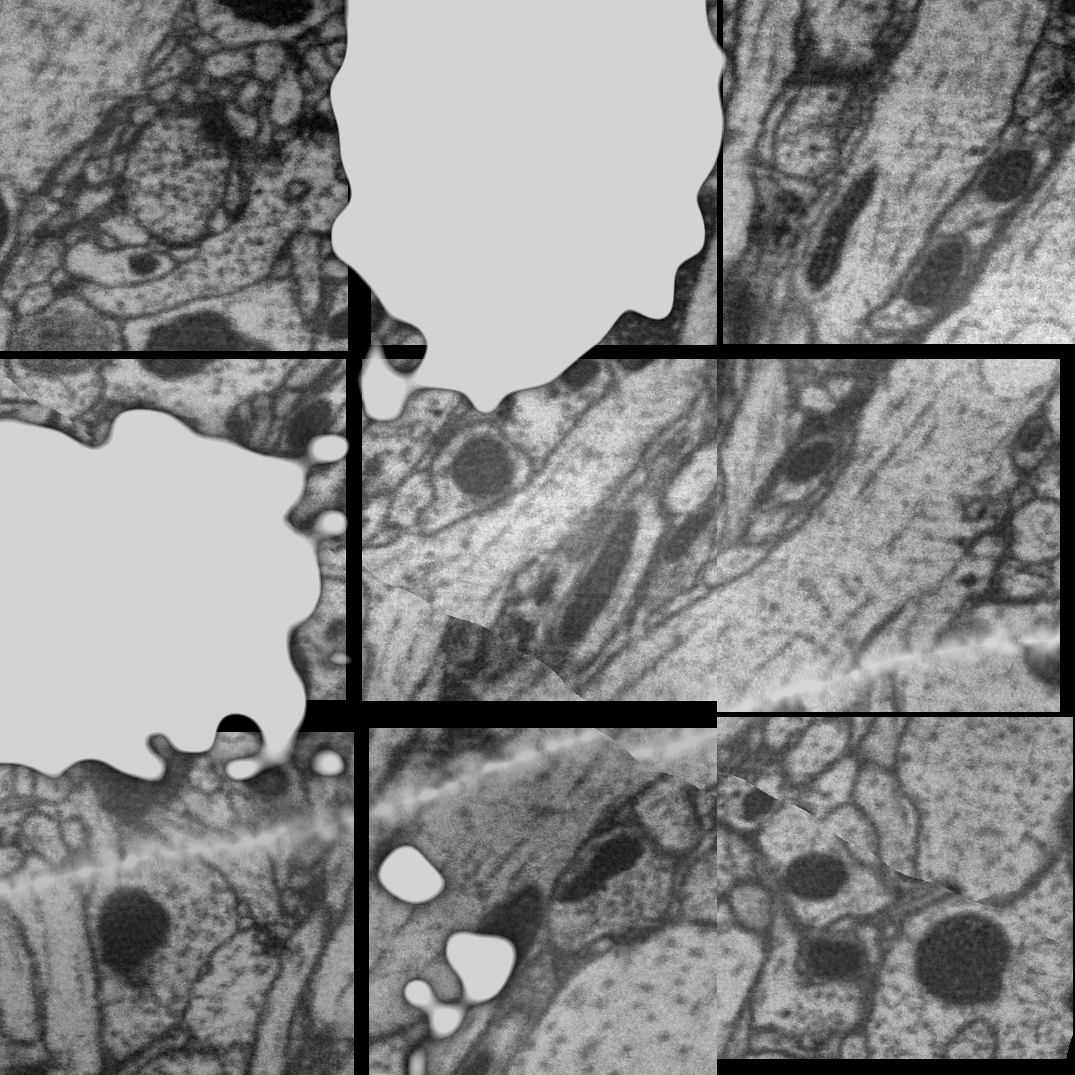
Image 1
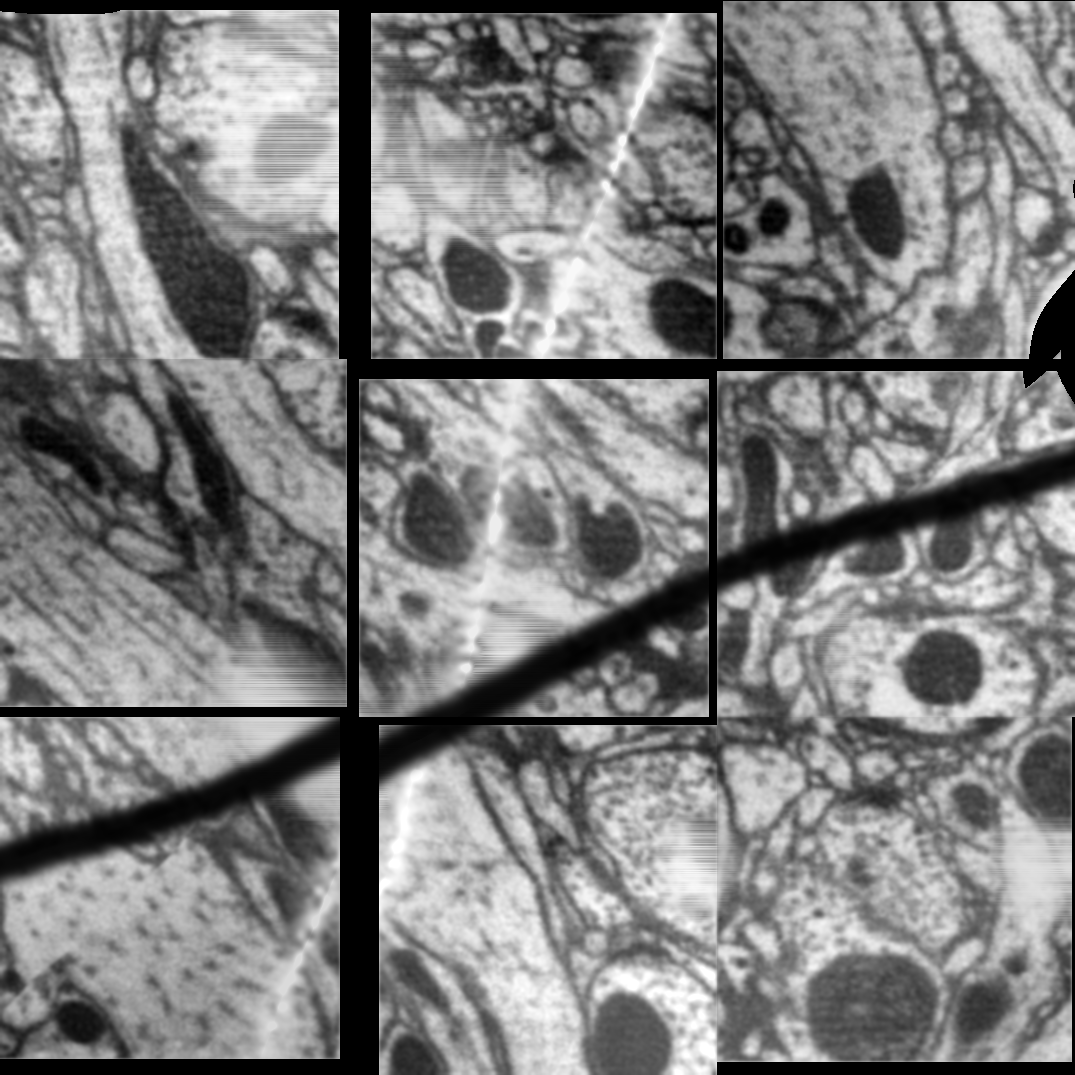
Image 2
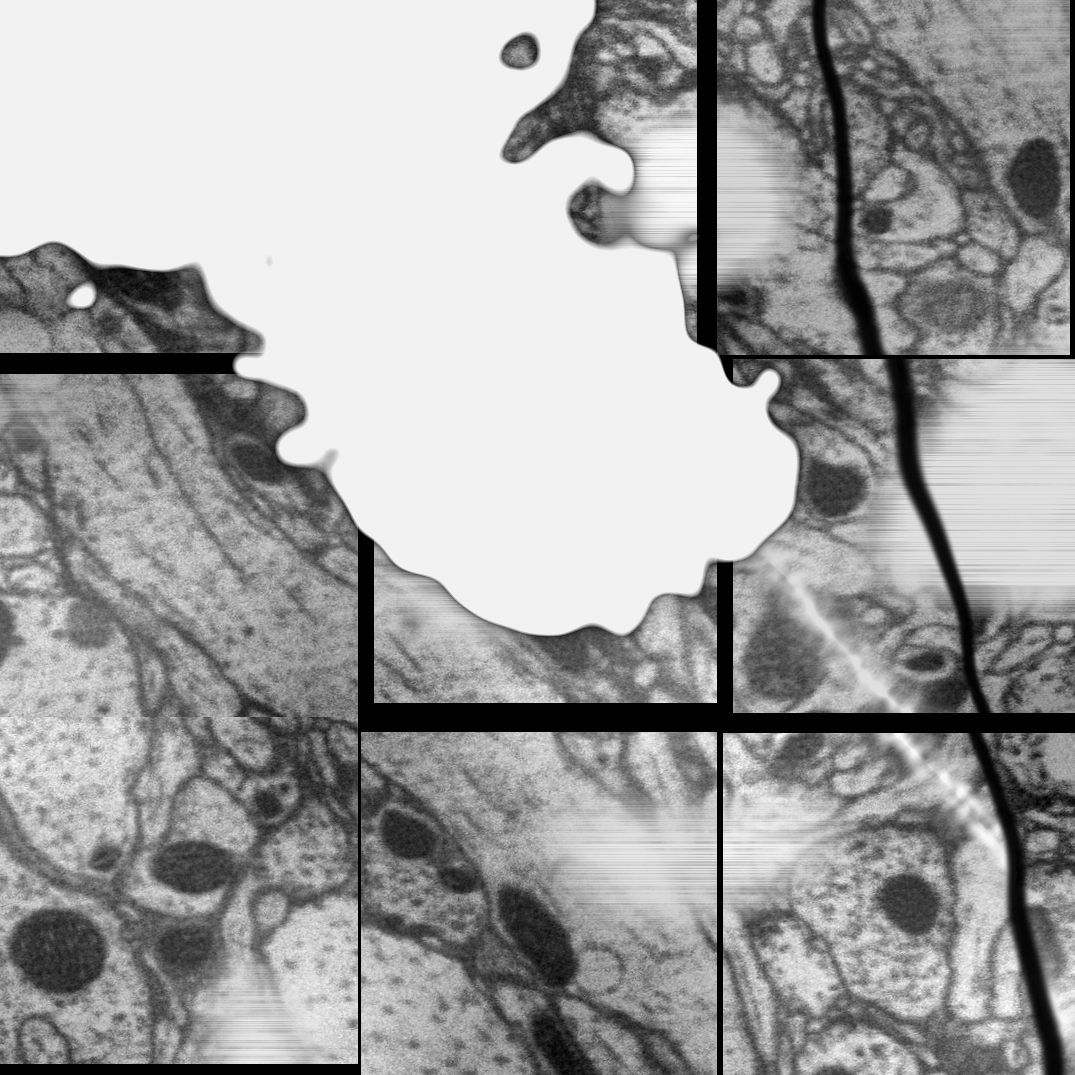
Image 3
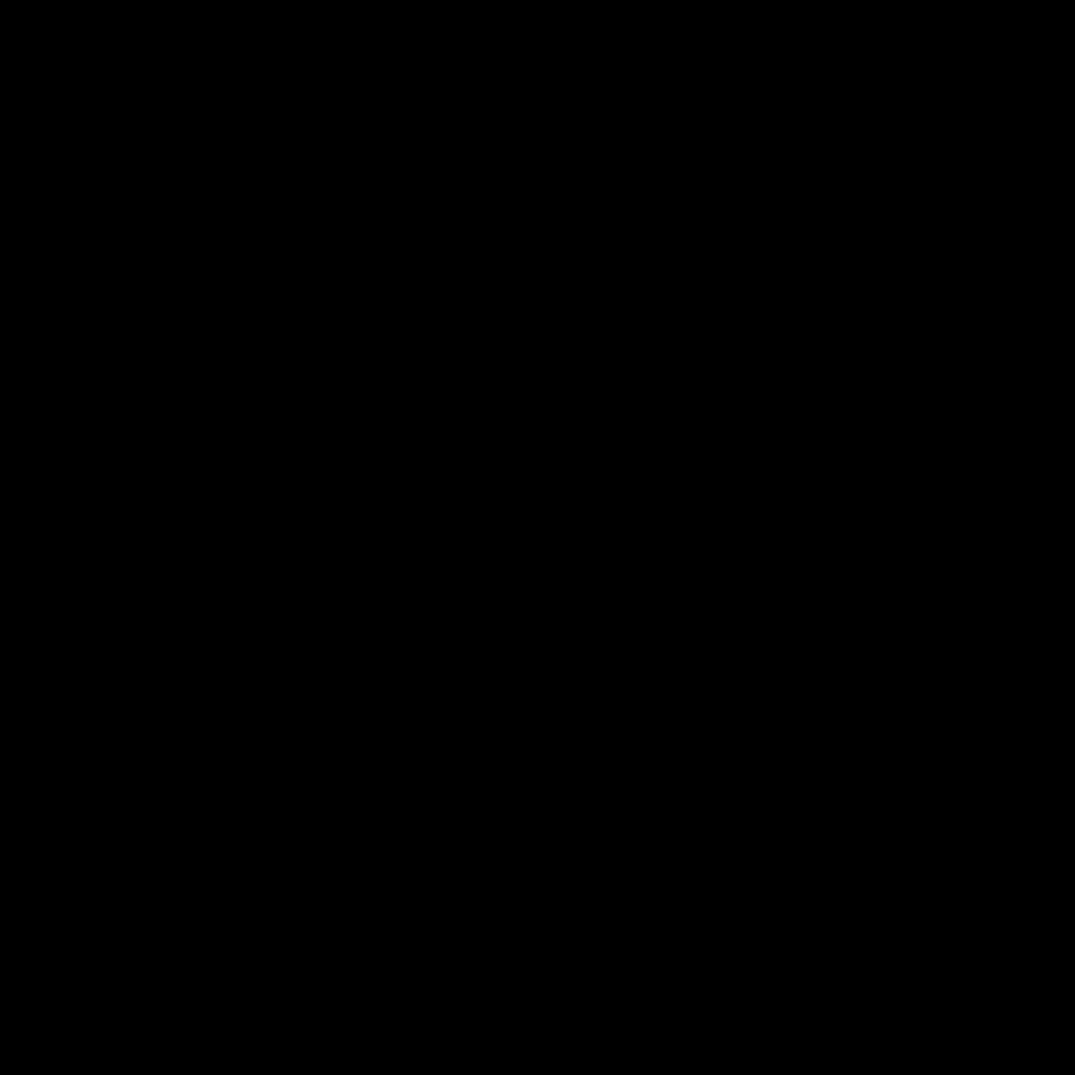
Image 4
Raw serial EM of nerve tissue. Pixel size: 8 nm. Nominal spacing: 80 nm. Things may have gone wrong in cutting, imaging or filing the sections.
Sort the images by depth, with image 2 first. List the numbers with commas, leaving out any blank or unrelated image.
2, 3, 1

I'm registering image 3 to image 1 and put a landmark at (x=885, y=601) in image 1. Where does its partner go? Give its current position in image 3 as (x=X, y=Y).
(x=172, y=594)

